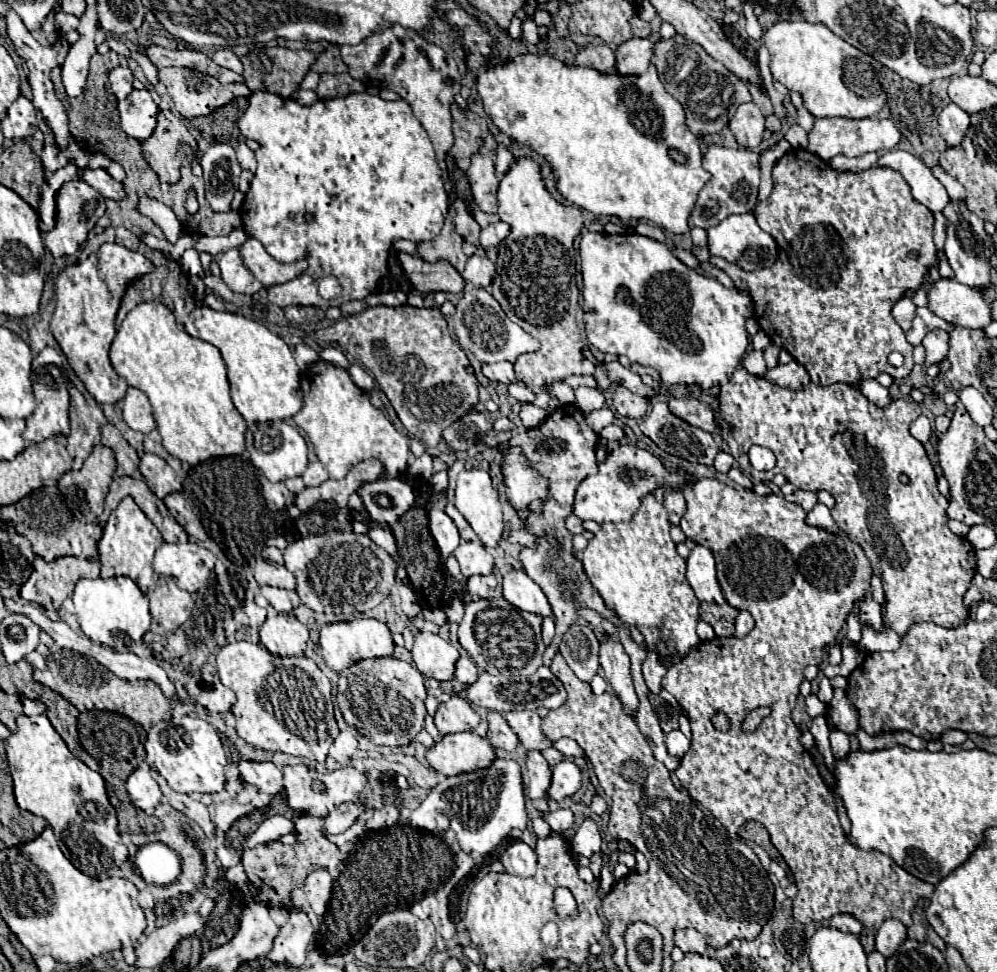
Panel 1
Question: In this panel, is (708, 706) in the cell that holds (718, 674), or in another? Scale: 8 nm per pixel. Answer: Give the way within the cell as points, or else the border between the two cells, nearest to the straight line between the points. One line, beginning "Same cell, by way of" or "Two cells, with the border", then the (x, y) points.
Same cell, by way of (695, 691), (704, 701)

